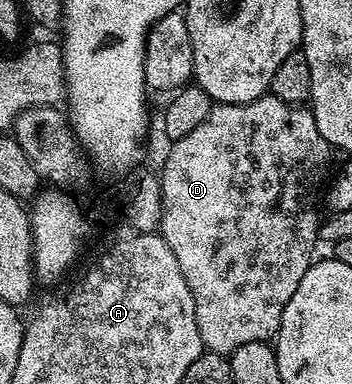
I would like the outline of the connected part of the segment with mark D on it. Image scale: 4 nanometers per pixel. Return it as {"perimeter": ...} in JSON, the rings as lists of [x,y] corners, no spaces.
{"perimeter":[[[272,95],[260,97],[246,105],[214,104],[207,119],[203,119],[203,123],[199,123],[199,127],[195,127],[191,135],[183,135],[183,139],[172,142],[168,147],[169,154],[161,165],[161,173],[159,172],[161,183],[159,232],[167,247],[171,247],[171,252],[175,254],[175,260],[179,262],[179,271],[183,271],[183,279],[187,279],[187,287],[191,287],[191,295],[195,299],[195,319],[199,323],[202,346],[210,353],[231,355],[245,343],[268,342],[276,338],[283,319],[283,307],[287,307],[287,299],[295,295],[295,287],[299,287],[299,279],[307,275],[310,265],[315,260],[313,248],[319,245],[317,196],[320,193],[322,196],[323,186],[331,169],[331,146],[327,143],[327,139],[323,139],[323,135],[319,135],[319,127],[315,127],[312,108],[304,104],[288,105],[283,99]]]}

